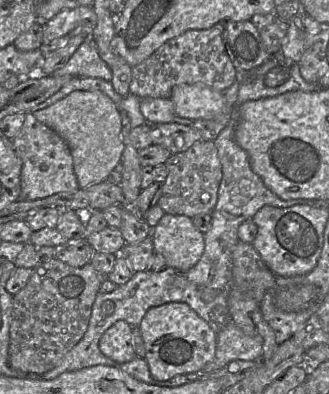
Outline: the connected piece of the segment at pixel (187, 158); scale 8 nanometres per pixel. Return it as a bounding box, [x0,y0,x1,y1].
[158,141,222,219]

